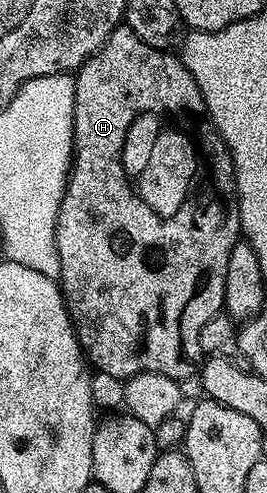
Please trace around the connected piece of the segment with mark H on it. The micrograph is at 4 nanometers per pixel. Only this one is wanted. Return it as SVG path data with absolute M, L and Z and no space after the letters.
M125 24L118 26L111 32L106 43L102 45L102 49L96 51L96 53L77 70L73 75L73 79L74 157L70 163L70 172L66 179L66 191L62 194L62 203L58 209L58 219L56 220L54 235L56 236L56 252L60 256L60 272L58 273L60 289L63 298L66 299L66 310L70 313L70 322L74 325L74 334L78 337L78 343L82 345L82 352L87 363L89 363L89 365L99 374L107 374L113 378L125 380L132 376L136 376L140 372L160 372L169 378L185 380L189 374L197 375L199 373L200 363L204 358L202 349L200 348L200 328L204 328L204 324L208 324L208 320L212 320L212 316L216 316L223 309L224 276L228 276L228 256L232 252L234 245L240 240L242 221L238 218L238 199L236 197L236 187L234 185L234 161L230 155L230 150L224 144L222 137L218 135L218 129L210 123L210 116L206 112L206 105L202 99L200 88L196 84L192 72L188 72L188 68L182 62L181 57L170 50L152 48L152 44L144 44L144 40L140 40L140 36L136 36L132 33L129 26Z

